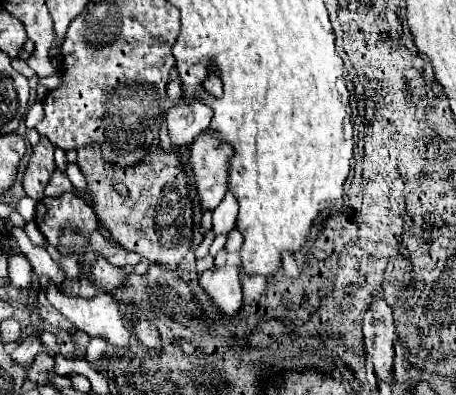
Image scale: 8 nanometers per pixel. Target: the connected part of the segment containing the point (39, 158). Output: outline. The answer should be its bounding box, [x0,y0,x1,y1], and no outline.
[23,136,55,200]

